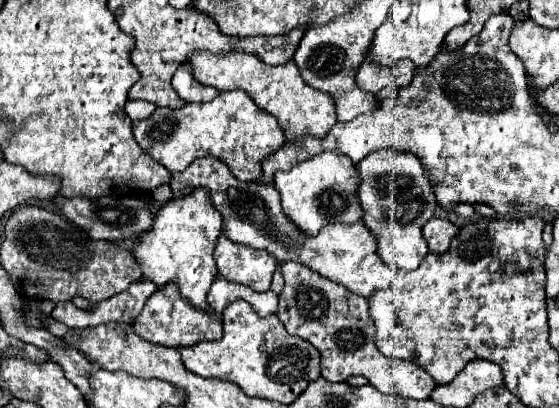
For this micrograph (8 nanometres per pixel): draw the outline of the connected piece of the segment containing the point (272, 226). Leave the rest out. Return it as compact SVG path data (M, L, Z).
M212 156L196 158L186 170L172 172L170 188L172 198L182 198L194 188L206 188L210 192L214 208L222 216L222 230L230 240L252 248L266 248L278 262L296 260L300 264L306 264L324 278L346 286L358 296L370 298L378 288L388 288L396 276L396 268L378 260L376 240L362 222L328 224L316 236L308 236L294 228L290 220L286 220L278 192L272 188L272 184L258 186L256 182L240 182L226 164Z

